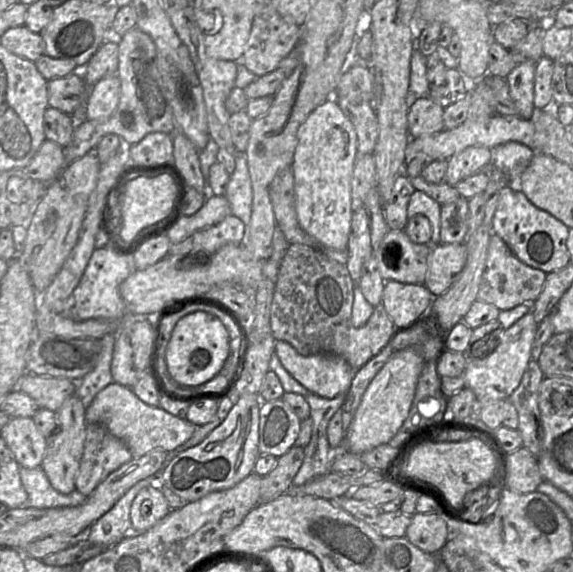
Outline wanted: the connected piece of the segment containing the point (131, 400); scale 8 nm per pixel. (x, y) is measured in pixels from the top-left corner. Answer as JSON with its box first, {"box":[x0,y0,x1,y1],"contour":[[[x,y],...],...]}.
{"box":[85,382,197,458],"contour":[[[116,382],[109,384],[95,396],[86,408],[85,419],[87,424],[102,425],[112,435],[123,440],[133,458],[139,458],[155,448],[175,451],[191,438],[197,427],[187,419],[174,416],[160,406],[144,403],[132,388]]]}

